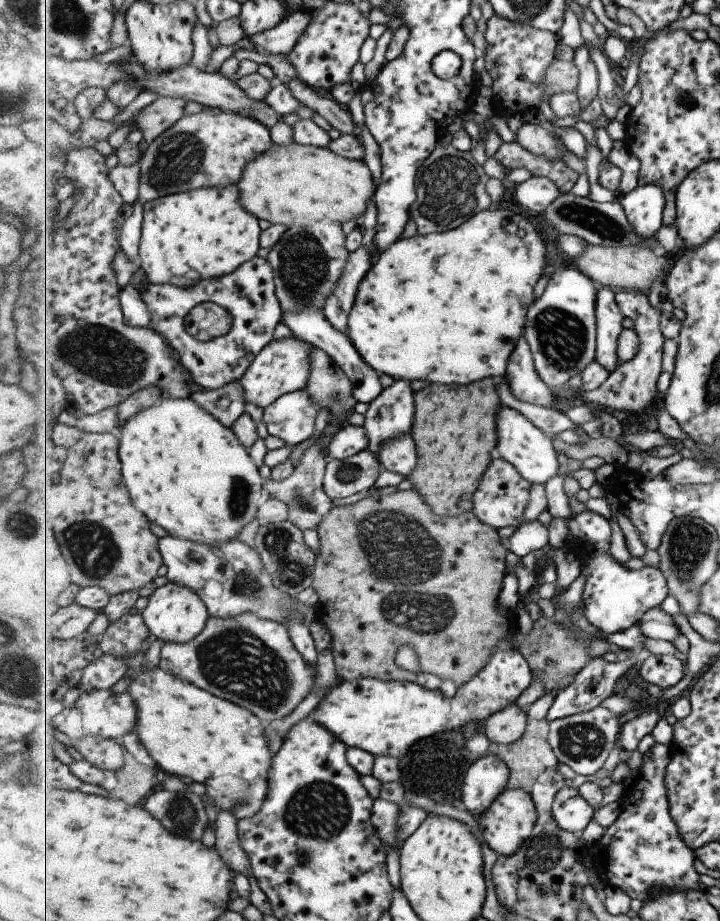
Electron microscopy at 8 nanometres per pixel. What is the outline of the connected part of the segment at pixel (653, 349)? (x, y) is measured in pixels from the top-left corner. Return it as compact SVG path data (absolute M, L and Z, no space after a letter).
M617 290L617 299L620 308L624 312L624 316L634 320L635 330L638 332L642 340L640 352L638 356L630 362L626 362L618 368L617 372L611 374L610 379L600 390L594 392L585 392L582 400L585 407L590 404L599 404L606 408L614 408L614 410L622 410L623 413L632 412L632 414L640 414L650 410L658 396L660 396L660 388L658 382L664 372L664 356L667 338L662 328L663 311L652 306L648 292L640 290Z

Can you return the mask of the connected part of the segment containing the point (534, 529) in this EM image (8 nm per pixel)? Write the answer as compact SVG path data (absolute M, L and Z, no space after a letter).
M539 519L519 527L510 538L511 551L526 558L530 552L550 545L550 530Z

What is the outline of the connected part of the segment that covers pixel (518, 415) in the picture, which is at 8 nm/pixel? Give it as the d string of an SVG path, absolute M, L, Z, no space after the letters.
M504 406L500 410L500 454L505 460L511 461L512 464L520 470L520 474L534 484L545 484L547 487L556 476L564 474L562 472L562 462L560 462L559 452L555 446L555 440L548 436L542 428L539 428L529 420L522 412L516 408Z

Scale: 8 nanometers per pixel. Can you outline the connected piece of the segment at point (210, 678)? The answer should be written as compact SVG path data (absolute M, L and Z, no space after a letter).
M254 612L228 620L214 616L208 622L206 630L196 640L188 644L166 643L161 654L160 666L166 672L172 672L174 676L192 682L215 696L250 708L250 711L266 724L291 716L292 712L295 712L296 708L299 708L300 704L312 694L319 672L319 668L316 666L312 668L306 662L303 653L294 646L292 636L284 624L274 620L264 620Z

